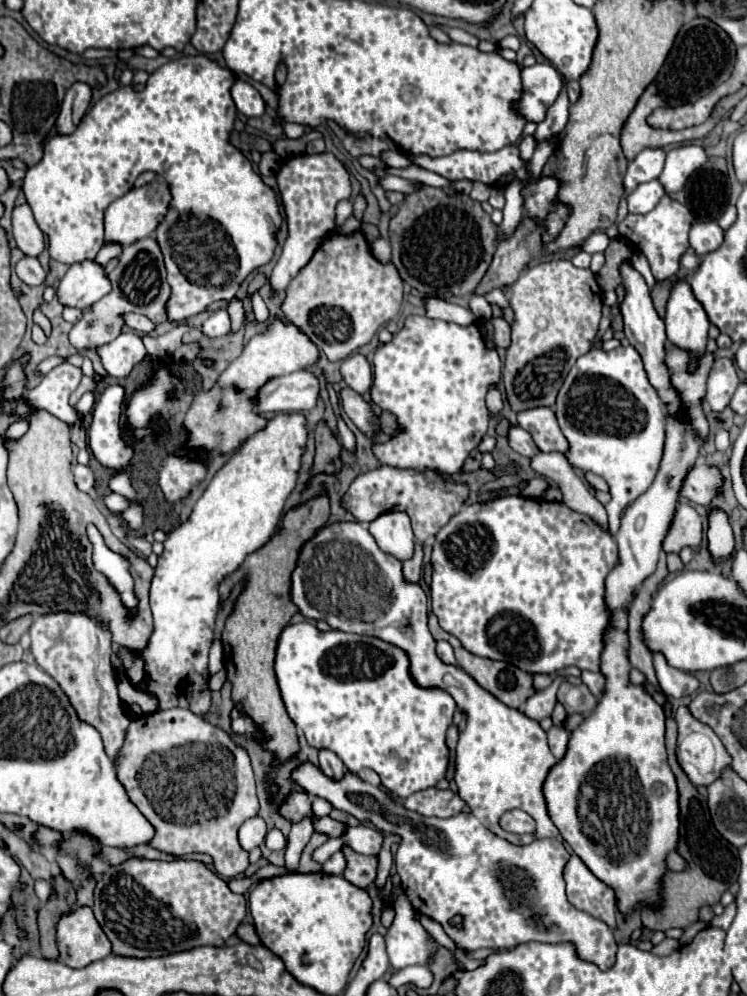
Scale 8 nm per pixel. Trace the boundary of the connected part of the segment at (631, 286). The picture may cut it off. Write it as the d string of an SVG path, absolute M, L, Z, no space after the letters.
M623 261L619 265L619 273L621 273L621 285L625 289L625 297L623 297L621 305L619 305L619 311L621 311L623 323L625 323L625 327L623 327L625 337L639 351L651 385L657 389L657 393L663 399L667 411L673 413L673 409L677 409L677 393L673 393L673 385L669 385L669 373L665 373L665 361L661 361L661 357L665 357L665 341L667 341L665 323L657 315L657 311L655 311L655 307L651 303L649 287L647 287L645 279L633 269L633 265L629 261Z

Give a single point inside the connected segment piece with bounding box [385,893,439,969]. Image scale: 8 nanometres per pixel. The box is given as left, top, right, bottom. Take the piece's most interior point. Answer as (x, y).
(408, 943)

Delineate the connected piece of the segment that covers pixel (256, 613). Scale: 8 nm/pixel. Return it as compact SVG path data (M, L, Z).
M321 495L319 499L311 499L305 505L291 509L283 523L281 531L273 535L269 545L257 549L245 559L245 577L247 587L239 595L235 603L233 615L227 619L223 629L223 647L225 647L225 667L229 673L229 681L233 683L233 703L239 705L241 715L253 719L265 739L261 747L275 755L273 765L281 765L291 761L299 751L297 727L293 725L291 717L285 711L273 663L275 663L275 649L281 631L289 625L291 617L299 613L297 605L291 601L291 573L297 565L301 547L315 537L315 533L325 527L329 521L329 499Z

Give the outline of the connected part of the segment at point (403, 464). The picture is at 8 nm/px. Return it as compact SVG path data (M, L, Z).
M419 315L407 317L405 327L393 335L389 343L381 345L373 359L371 401L383 411L389 409L399 421L399 433L387 443L375 443L375 455L383 465L393 465L399 469L435 469L447 475L457 473L487 431L489 411L485 407L485 395L491 385L499 383L499 379L501 359L497 351L489 351L485 347L477 323L461 327Z

